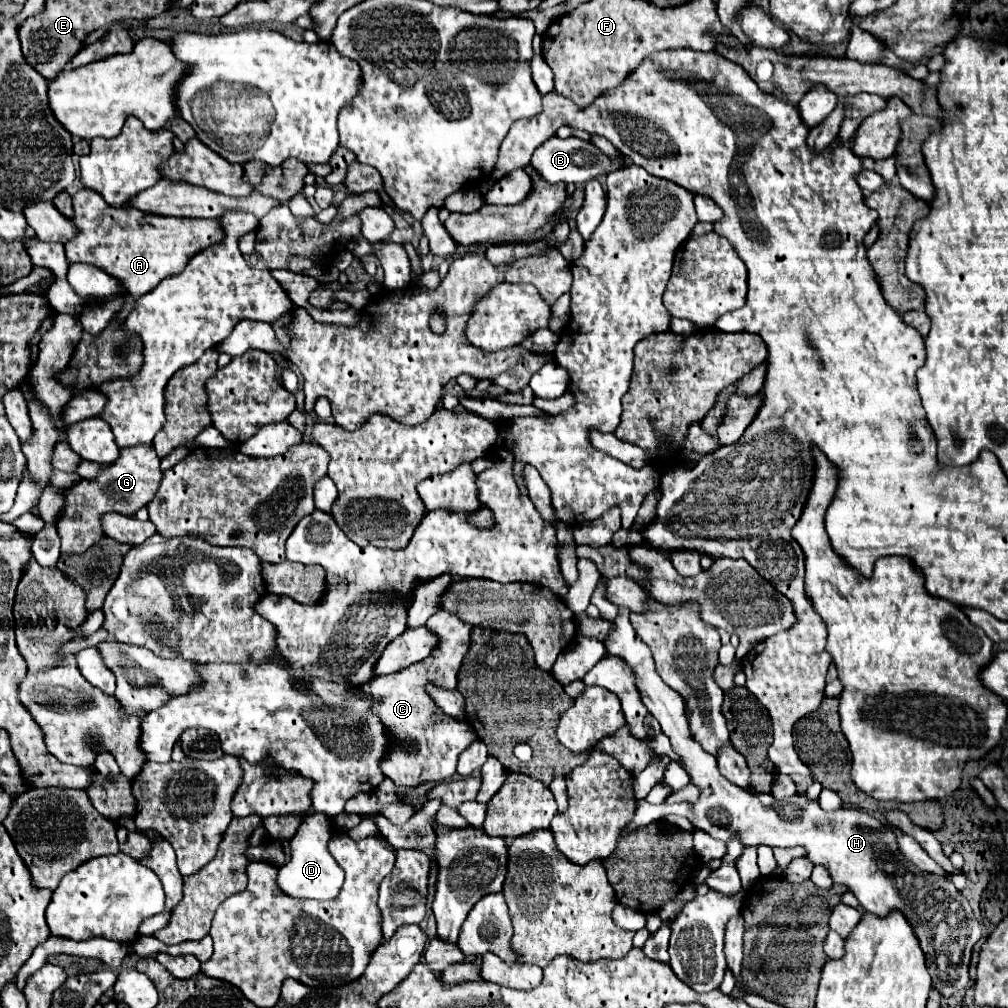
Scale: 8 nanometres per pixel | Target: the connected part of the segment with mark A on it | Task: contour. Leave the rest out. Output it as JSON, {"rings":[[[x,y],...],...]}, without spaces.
{"rings":[[[86,188],[72,196],[72,208],[72,222],[78,234],[66,242],[68,262],[96,266],[98,270],[116,278],[132,298],[154,290],[162,278],[182,272],[186,262],[196,252],[220,242],[220,226],[216,220],[152,216],[134,208],[118,210],[108,206],[98,192]]]}

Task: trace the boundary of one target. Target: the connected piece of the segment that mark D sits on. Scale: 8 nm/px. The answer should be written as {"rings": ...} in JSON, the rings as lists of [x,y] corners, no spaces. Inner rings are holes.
{"rings":[[[312,814],[302,822],[298,832],[290,838],[292,860],[278,870],[276,882],[284,894],[288,894],[290,898],[314,898],[314,900],[332,900],[338,896],[344,882],[344,870],[328,852],[328,840],[330,840],[330,818],[326,814]]]}

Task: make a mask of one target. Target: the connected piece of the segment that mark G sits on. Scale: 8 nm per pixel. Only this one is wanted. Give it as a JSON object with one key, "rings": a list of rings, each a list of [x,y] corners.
{"rings":[[[130,446],[120,450],[120,456],[110,466],[102,468],[96,478],[80,480],[72,488],[64,490],[64,510],[56,520],[56,530],[62,538],[62,552],[82,554],[90,546],[98,544],[104,538],[104,530],[100,526],[100,518],[106,512],[134,516],[140,508],[144,508],[154,494],[158,492],[162,480],[160,460],[156,456],[154,446]]]}

